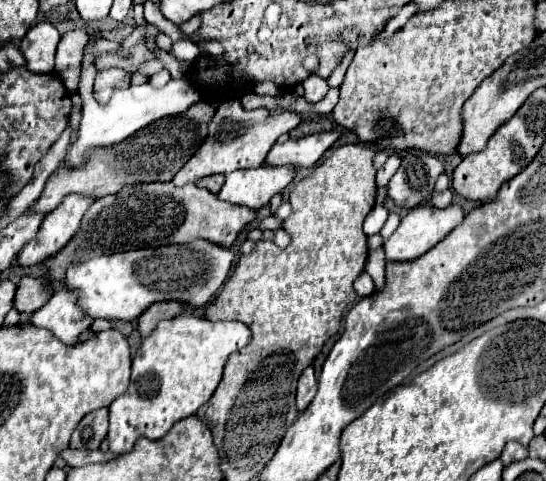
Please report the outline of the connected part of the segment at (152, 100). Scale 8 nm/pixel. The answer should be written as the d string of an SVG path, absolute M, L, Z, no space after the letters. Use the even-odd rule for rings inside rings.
M89 53L84 56L82 61L81 81L78 88L78 94L84 100L82 110L86 110L82 114L82 124L80 124L80 136L78 140L70 146L68 154L66 154L66 164L68 166L82 166L84 164L84 152L90 152L94 148L104 148L104 146L114 146L122 140L126 140L128 136L132 136L134 132L138 132L140 128L164 118L164 116L174 116L180 112L186 112L188 106L198 102L198 92L196 86L188 80L188 78L180 78L180 80L170 80L166 86L162 88L154 88L150 84L142 84L142 86L130 86L128 90L118 90L112 100L108 104L98 104L92 96L93 83L97 74L94 66L95 56Z

